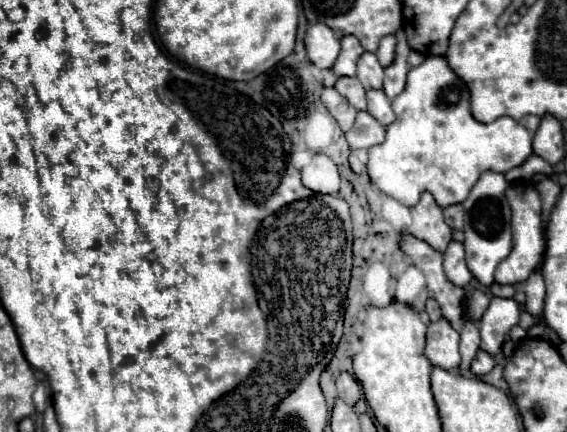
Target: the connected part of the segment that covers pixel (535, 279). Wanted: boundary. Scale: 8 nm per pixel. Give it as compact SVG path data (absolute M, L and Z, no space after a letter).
M539 267L529 275L527 283L523 283L523 289L527 293L527 303L525 303L527 311L535 317L541 317L543 297L545 297L545 283L543 283L543 275L541 275Z

